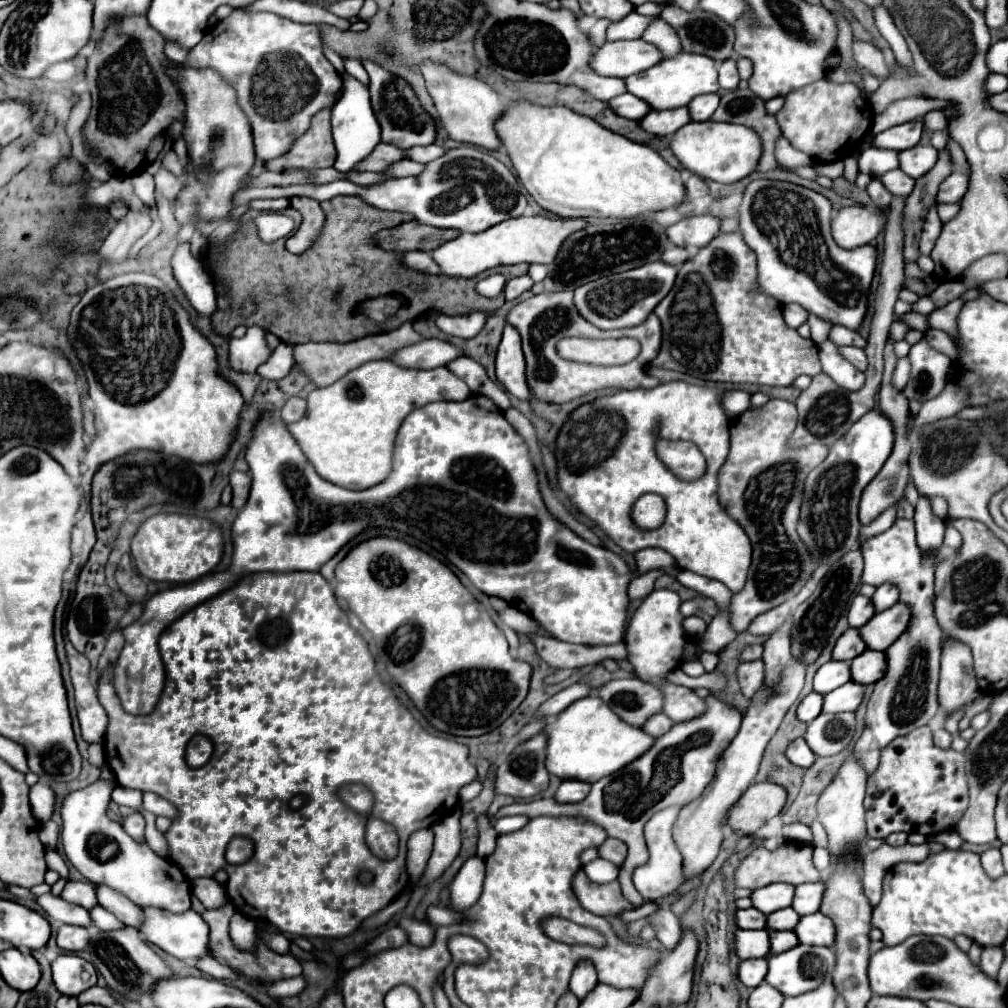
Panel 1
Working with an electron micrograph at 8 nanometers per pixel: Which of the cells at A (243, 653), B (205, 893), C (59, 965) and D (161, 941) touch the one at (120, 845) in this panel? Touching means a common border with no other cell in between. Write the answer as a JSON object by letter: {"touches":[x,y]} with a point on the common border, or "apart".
{"A":{"touches":[180,869]},"B":{"touches":[190,889]},"C":"apart","D":{"touches":[166,909]}}

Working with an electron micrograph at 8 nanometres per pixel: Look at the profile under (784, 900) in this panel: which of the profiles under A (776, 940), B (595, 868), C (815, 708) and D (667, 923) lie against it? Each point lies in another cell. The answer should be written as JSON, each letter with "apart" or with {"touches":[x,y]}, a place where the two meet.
{"A":"apart","B":"apart","C":"apart","D":"apart"}

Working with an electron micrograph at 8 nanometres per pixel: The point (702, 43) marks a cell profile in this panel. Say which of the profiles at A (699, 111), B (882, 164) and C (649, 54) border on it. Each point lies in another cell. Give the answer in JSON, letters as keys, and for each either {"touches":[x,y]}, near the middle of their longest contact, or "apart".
{"A":"apart","B":"apart","C":"apart"}

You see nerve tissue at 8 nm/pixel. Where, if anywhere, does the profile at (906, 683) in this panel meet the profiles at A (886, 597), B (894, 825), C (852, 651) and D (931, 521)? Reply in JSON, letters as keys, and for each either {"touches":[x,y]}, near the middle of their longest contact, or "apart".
{"A":{"touches":[893,587]},"B":{"touches":[892,741]},"C":"apart","D":{"touches":[917,542]}}

